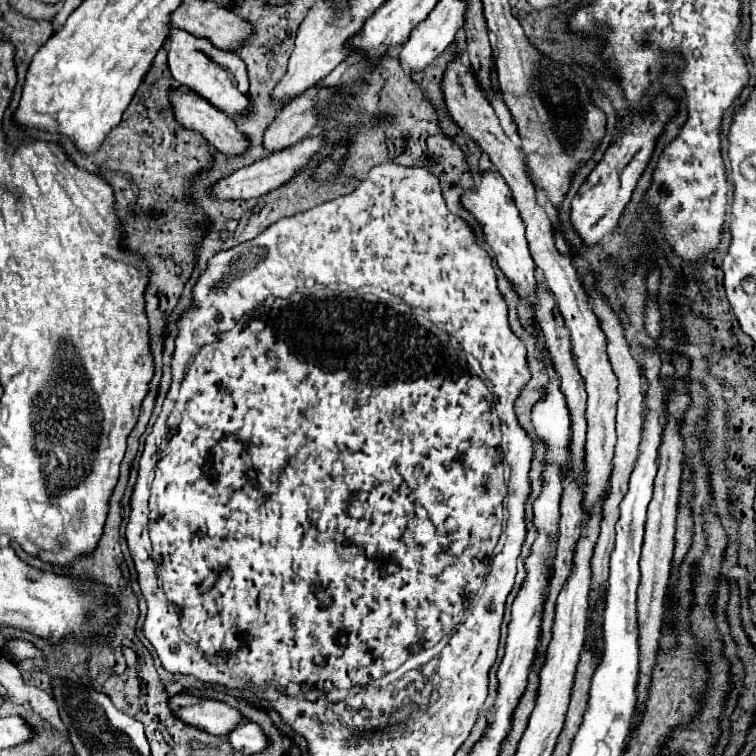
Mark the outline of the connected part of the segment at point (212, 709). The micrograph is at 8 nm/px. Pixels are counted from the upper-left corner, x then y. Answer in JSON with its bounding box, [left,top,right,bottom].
[168,693,240,737]

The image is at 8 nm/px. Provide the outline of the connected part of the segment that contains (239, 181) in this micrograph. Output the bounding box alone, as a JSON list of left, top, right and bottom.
[208,137,322,201]

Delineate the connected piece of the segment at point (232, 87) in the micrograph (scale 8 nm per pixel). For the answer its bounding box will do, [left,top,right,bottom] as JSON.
[168,27,250,115]

